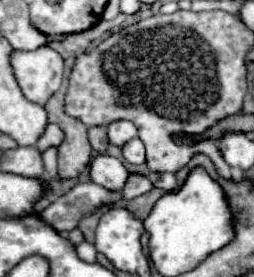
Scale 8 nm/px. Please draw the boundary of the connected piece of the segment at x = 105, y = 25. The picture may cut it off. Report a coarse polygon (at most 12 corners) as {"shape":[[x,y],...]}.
{"shape":[[101,19],[95,27],[49,43],[69,71],[73,59],[113,27]]}

